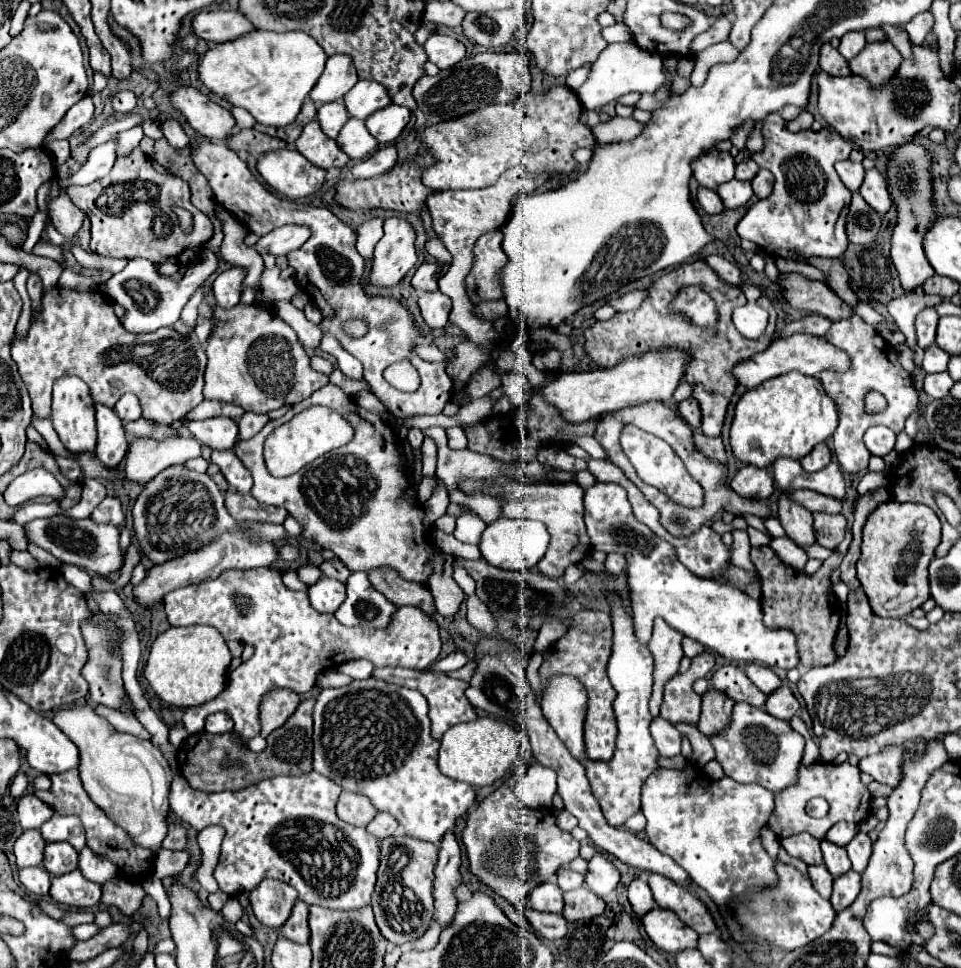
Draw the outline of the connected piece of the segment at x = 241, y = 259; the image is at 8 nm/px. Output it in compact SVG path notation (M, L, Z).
M217 205L215 213L221 219L223 231L225 231L225 239L219 249L219 257L231 267L245 269L245 273L247 273L243 279L245 287L259 289L259 281L261 281L261 273L263 273L265 265L263 265L263 257L253 247L247 247L243 243L249 231L237 219L233 219L233 215L229 215L229 211L225 211L223 207Z

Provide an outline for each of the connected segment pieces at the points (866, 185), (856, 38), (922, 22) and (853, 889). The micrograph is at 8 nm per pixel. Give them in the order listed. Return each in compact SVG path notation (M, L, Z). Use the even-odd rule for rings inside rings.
M869 169L865 173L865 181L863 181L859 193L879 215L885 215L893 205L889 191L887 191L887 181L877 169Z
M853 31L853 33L847 33L841 37L841 43L839 43L839 53L845 57L845 61L853 59L857 53L861 53L861 49L865 49L867 41L865 41L865 33L861 31Z
M925 11L923 15L913 17L911 23L905 25L905 31L909 33L909 39L913 45L923 45L931 27L933 27L933 15L931 15L931 11Z
M847 871L845 875L837 877L833 881L833 895L831 895L831 905L835 909L835 913L843 911L845 907L849 907L855 897L861 891L861 875L855 871Z

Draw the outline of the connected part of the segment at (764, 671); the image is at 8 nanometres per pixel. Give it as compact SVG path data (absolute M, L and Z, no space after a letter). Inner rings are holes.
M745 663L743 665L743 671L745 675L765 693L773 693L777 687L781 687L781 679L765 665L759 665L759 663Z

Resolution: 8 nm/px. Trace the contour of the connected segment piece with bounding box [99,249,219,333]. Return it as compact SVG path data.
M205 249L201 255L201 263L195 263L193 267L187 269L187 273L181 279L167 279L165 275L161 275L155 265L147 259L131 259L127 263L127 267L115 275L111 275L107 281L99 283L99 289L115 303L119 303L125 309L125 317L121 319L123 327L131 333L151 333L157 331L161 327L171 327L185 303L191 299L191 295L195 293L195 289L215 273L217 269L217 253L213 253L211 249Z

